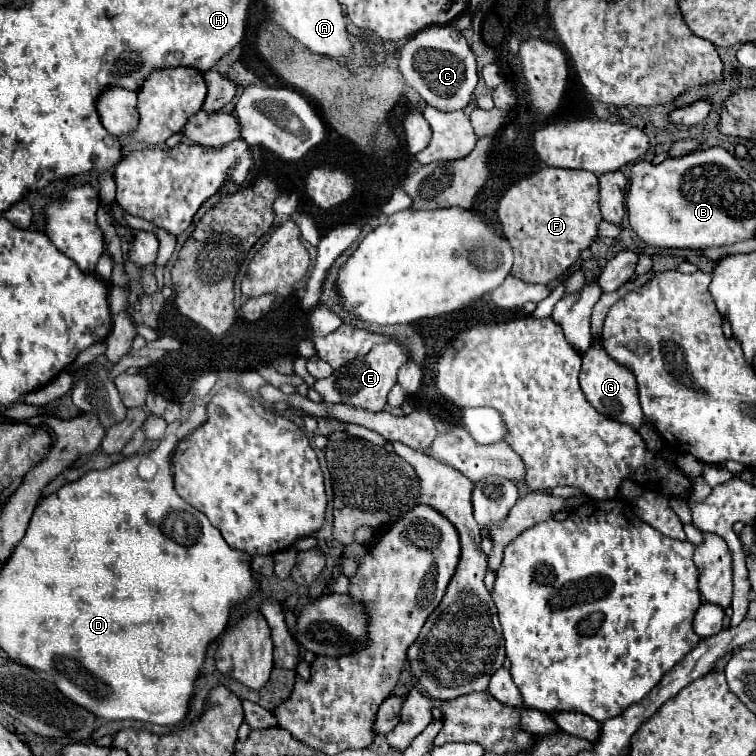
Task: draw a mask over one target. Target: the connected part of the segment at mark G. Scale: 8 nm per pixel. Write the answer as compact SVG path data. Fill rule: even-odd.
M593 342L589 346L589 350L583 354L583 366L581 366L581 390L585 394L585 398L591 402L591 406L601 412L603 416L629 424L635 430L639 430L639 426L643 424L643 410L639 406L639 394L637 394L637 382L635 382L635 374L627 368L621 366L619 362L615 362L599 342Z

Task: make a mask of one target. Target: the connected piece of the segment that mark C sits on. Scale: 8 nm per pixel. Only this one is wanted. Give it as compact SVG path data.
M453 24L429 26L419 34L411 36L401 48L399 70L407 84L415 88L421 98L437 110L461 110L469 104L473 90L477 86L477 66L475 56L459 30Z

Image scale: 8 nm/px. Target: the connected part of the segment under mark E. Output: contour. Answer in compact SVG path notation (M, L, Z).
M387 342L387 344L377 344L373 350L365 356L359 356L339 370L335 370L329 378L317 380L315 390L321 394L325 404L347 404L353 408L363 408L369 412L383 412L387 406L387 394L397 382L397 370L401 364L409 360L407 348L397 344L397 342Z

